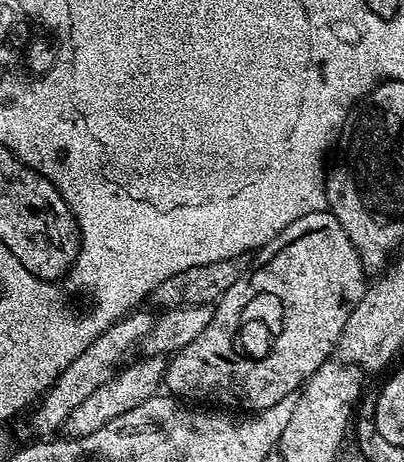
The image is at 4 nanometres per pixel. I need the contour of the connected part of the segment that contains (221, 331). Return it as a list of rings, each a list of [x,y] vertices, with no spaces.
[[[323,209],[319,212],[310,212],[307,216],[294,218],[291,224],[287,224],[287,228],[283,228],[283,232],[275,235],[266,246],[256,251],[252,258],[251,265],[245,269],[243,276],[239,276],[239,280],[235,280],[235,284],[231,284],[231,288],[227,288],[224,296],[213,306],[211,324],[207,324],[207,328],[203,328],[203,332],[199,332],[199,336],[195,336],[195,340],[191,340],[191,344],[187,344],[187,348],[183,348],[178,354],[172,355],[168,359],[163,386],[170,395],[181,400],[210,398],[211,401],[222,402],[225,406],[242,406],[245,409],[242,411],[245,412],[258,412],[279,403],[279,400],[282,400],[283,396],[287,396],[288,393],[300,391],[308,382],[309,377],[324,362],[330,361],[331,355],[336,351],[339,336],[349,319],[349,311],[356,308],[367,289],[367,282],[364,282],[367,271],[362,266],[361,257],[357,255],[357,250],[351,244],[343,224],[339,224],[337,217],[328,209]]]

